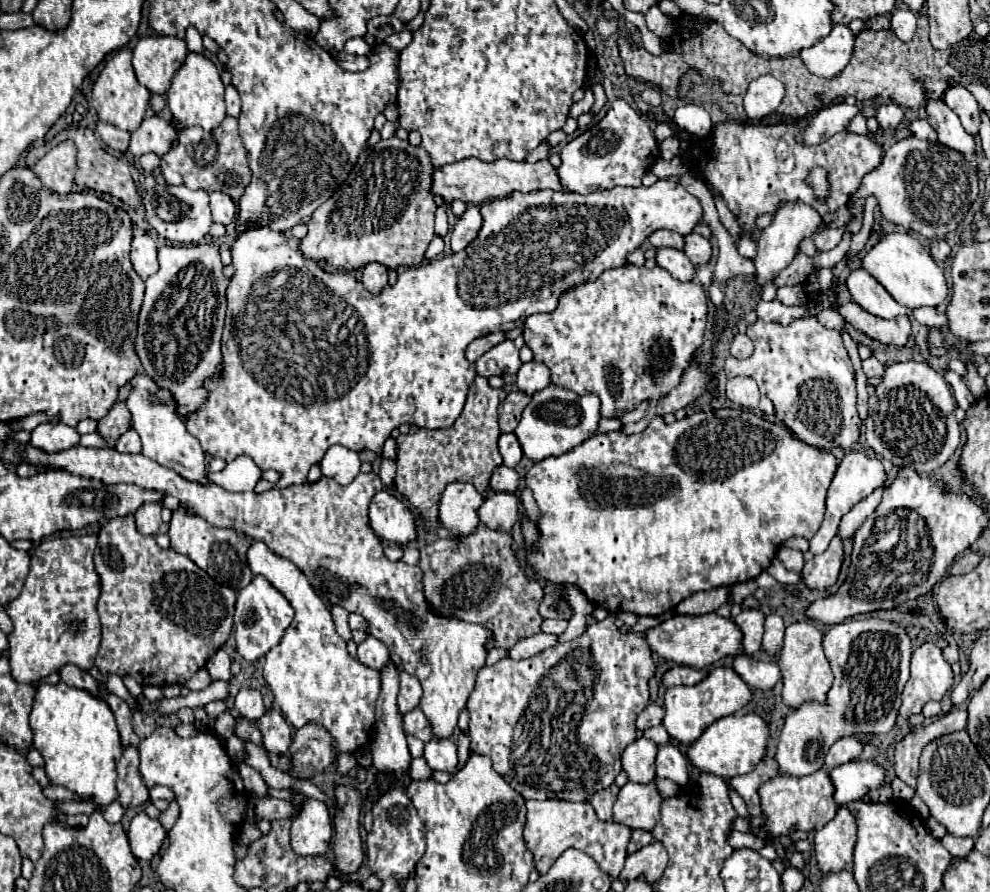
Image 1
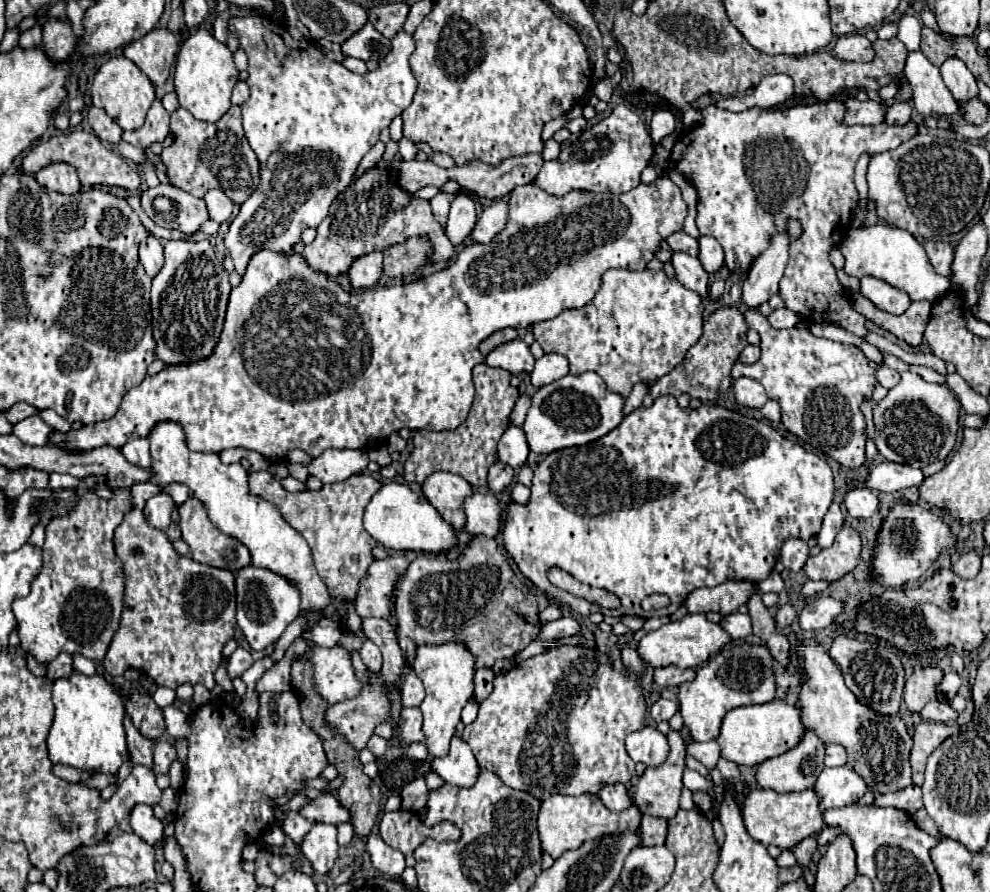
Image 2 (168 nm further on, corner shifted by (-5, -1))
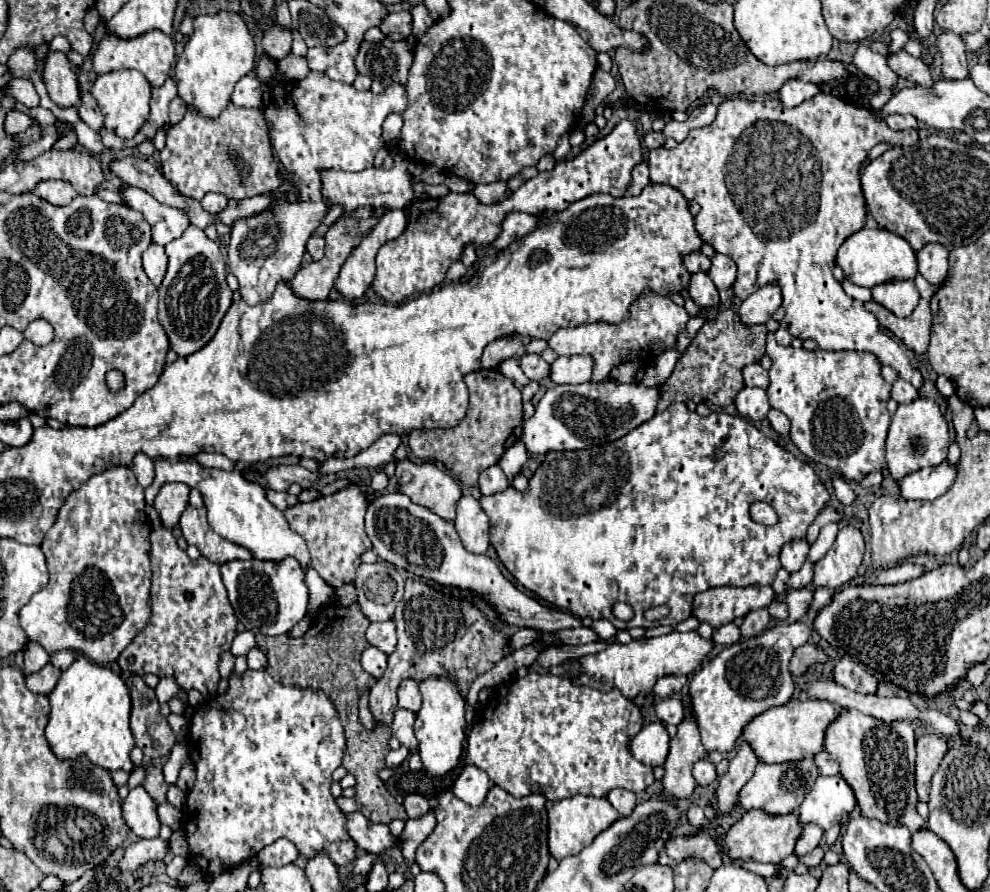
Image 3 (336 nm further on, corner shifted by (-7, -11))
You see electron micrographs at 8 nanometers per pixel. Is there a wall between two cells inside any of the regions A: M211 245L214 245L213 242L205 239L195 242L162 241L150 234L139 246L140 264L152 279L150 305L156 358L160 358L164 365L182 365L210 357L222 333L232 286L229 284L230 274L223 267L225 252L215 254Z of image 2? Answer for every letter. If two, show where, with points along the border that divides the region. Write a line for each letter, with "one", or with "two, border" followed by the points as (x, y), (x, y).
A: two, border (163, 241), (163, 264), (152, 279)

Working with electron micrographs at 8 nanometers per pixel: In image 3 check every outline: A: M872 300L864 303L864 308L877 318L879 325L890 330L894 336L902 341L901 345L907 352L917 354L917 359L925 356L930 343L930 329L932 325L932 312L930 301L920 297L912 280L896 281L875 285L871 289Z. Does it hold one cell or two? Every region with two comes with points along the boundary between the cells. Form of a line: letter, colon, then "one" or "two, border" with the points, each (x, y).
A: two, border (920, 297), (914, 308), (905, 317), (898, 317), (880, 303), (872, 300)

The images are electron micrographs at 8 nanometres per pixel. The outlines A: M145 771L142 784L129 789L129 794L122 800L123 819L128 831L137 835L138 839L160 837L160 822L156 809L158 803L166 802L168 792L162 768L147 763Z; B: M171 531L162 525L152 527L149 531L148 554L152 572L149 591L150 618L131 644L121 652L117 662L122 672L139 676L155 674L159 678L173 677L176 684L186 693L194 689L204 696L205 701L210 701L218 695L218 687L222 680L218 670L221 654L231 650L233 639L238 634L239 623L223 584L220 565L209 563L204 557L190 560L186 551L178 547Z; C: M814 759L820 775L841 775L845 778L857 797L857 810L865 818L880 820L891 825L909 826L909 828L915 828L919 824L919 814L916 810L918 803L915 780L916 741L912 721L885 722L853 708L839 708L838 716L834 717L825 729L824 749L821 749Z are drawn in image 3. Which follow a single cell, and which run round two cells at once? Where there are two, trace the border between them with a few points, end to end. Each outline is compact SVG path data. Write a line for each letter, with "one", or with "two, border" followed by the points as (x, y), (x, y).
A: two, border (140, 784), (148, 794), (157, 803)
B: one
C: two, border (823, 749), (838, 763), (840, 774)

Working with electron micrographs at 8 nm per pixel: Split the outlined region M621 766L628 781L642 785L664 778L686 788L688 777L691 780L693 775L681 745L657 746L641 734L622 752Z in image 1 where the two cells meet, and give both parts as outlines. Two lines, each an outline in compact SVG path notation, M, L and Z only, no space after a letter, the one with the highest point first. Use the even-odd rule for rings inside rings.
M641 734L626 746L621 755L621 766L628 776L628 781L647 785L657 780L655 758L659 746L645 739Z
M679 744L659 746L655 758L655 772L657 778L670 779L679 786L686 788L688 777L692 779L693 771L688 769L687 759Z

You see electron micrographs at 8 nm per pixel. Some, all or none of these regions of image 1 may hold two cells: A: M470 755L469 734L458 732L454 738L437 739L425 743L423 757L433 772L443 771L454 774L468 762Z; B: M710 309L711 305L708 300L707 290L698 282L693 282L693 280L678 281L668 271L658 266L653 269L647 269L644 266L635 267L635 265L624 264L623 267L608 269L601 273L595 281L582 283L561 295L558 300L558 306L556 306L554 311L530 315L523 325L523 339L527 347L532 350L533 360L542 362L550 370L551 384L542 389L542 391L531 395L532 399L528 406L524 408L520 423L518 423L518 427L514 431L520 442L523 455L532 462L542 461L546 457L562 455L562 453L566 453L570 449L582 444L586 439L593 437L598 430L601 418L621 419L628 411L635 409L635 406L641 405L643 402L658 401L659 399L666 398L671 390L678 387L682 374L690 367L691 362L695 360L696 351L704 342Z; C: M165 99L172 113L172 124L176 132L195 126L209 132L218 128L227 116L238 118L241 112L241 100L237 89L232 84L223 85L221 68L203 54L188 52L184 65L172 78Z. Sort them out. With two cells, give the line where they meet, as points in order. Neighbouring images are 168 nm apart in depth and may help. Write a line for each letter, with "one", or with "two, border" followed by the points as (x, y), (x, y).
A: two, border (455, 738), (458, 754), (457, 769)
B: two, border (551, 384), (567, 388), (581, 396), (586, 393), (595, 394), (598, 397), (601, 417)
C: two, border (225, 86), (224, 103), (227, 115)

